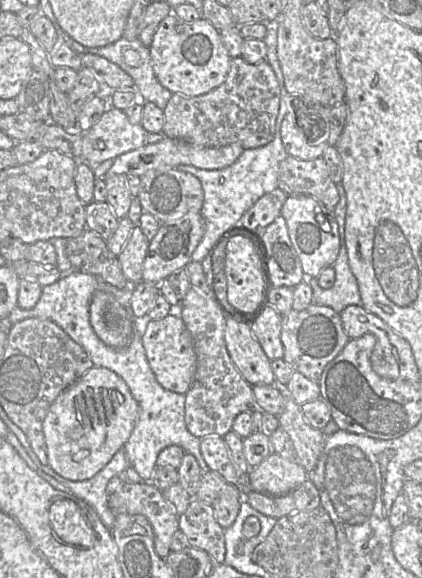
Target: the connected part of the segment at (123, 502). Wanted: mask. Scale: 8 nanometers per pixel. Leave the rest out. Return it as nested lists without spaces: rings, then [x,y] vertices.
[[[149,482],[123,484],[108,496],[108,505],[115,515],[124,513],[144,516],[153,531],[155,551],[165,560],[171,553],[173,537],[179,531],[179,516],[160,490]]]

